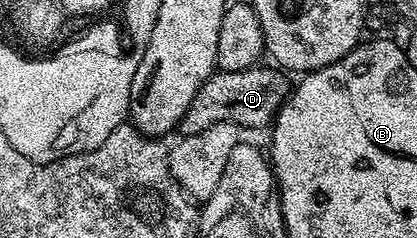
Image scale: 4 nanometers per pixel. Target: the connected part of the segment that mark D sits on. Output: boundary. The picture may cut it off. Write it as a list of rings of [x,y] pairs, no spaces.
[[[256,65],[244,71],[216,70],[205,81],[205,85],[197,89],[197,97],[189,101],[189,109],[185,109],[185,117],[181,117],[179,122],[178,134],[202,133],[204,129],[209,129],[209,125],[218,123],[236,123],[240,129],[266,128],[283,108],[283,102],[289,94],[289,83],[287,87],[288,76],[282,70],[263,66]]]

